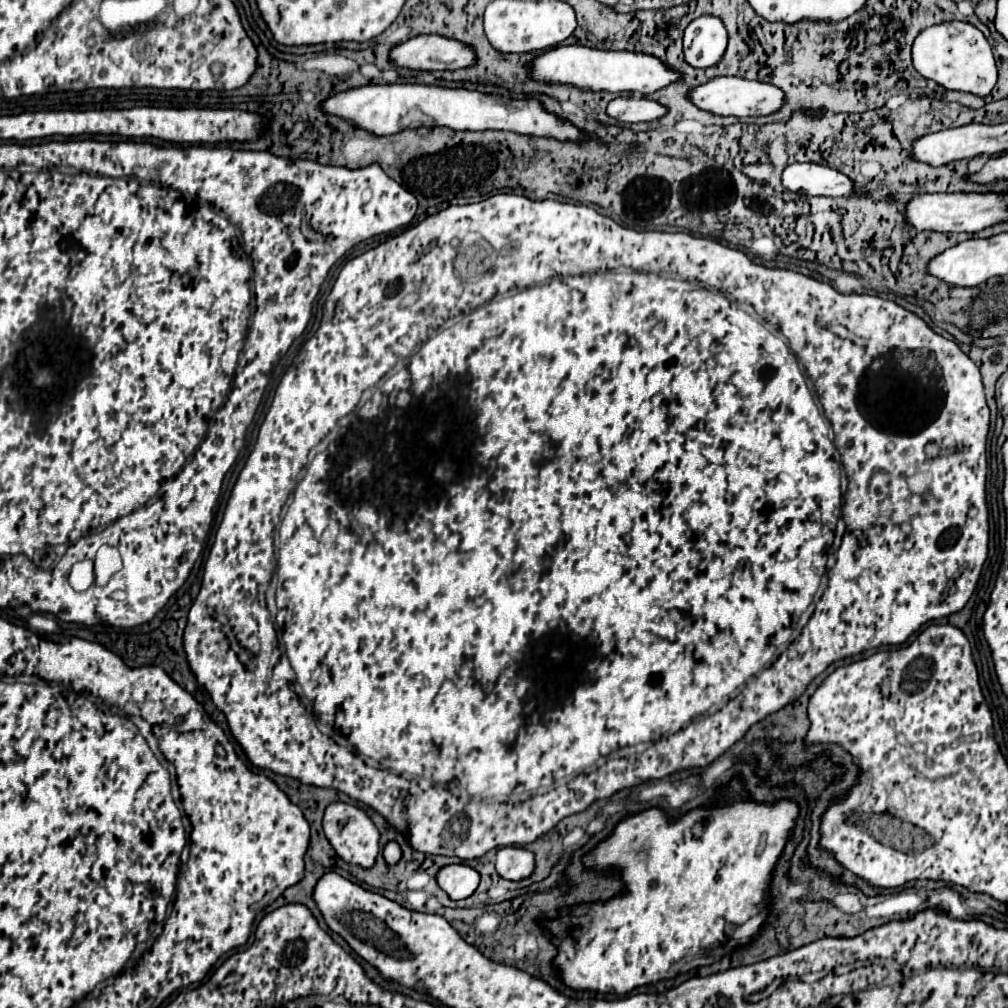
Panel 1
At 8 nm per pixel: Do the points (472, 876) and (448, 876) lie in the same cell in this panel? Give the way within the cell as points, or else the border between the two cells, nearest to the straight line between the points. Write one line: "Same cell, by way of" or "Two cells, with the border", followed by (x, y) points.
Same cell, by way of (460, 873)

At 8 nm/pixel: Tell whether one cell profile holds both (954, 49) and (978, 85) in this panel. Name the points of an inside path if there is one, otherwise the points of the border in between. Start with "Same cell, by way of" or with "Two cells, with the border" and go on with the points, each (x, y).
Same cell, by way of (965, 68)

